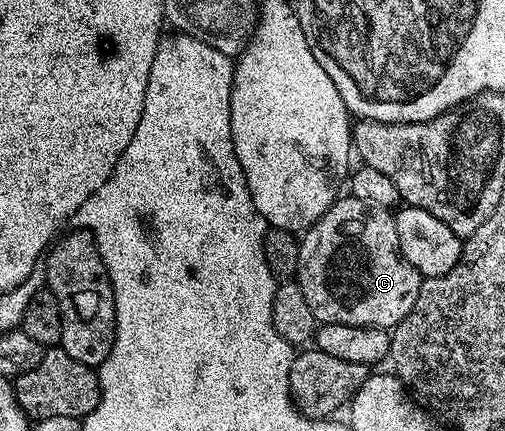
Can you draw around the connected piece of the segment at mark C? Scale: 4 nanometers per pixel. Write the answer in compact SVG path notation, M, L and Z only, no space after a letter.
M340 196L313 226L303 231L294 281L300 286L317 323L394 328L406 317L410 308L414 308L422 279L402 256L395 217L377 206L362 204L362 200L357 198Z

